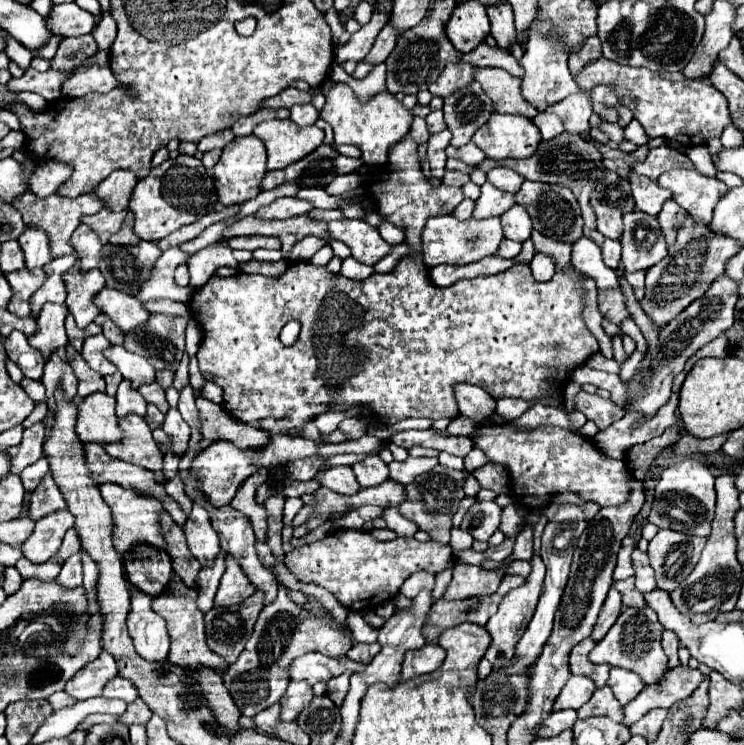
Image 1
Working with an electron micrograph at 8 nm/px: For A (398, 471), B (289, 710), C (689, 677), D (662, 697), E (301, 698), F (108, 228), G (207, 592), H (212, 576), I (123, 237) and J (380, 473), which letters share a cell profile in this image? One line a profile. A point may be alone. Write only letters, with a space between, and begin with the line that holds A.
A
B E
C D
F
G H
I
J

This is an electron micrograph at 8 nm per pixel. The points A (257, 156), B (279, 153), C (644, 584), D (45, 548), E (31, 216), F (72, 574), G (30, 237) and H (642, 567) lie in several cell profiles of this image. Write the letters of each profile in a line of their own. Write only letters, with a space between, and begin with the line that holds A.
A
B
C H
D
E
F
G

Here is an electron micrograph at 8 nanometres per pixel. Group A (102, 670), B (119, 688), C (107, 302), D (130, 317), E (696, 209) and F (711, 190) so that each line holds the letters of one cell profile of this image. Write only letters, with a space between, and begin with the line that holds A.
A
B
C D
E F

